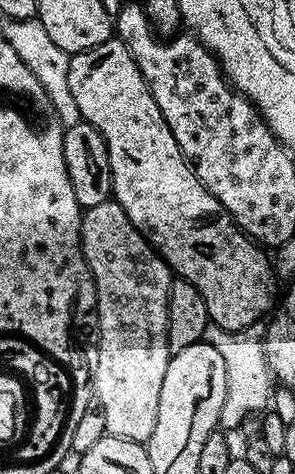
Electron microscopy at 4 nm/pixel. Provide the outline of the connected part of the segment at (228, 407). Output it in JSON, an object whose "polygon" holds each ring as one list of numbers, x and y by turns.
{"polygon":[[210,324,204,333,203,341,214,344,214,348,218,348,222,356,222,361,226,363,226,400,222,400,220,413,220,426,225,431,233,432,251,414,259,415,269,405,274,382,264,355,264,332,265,327,260,324,237,331,223,330]]}

